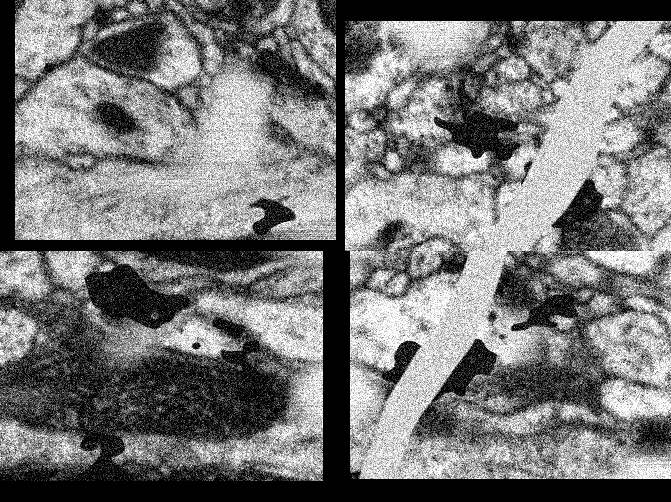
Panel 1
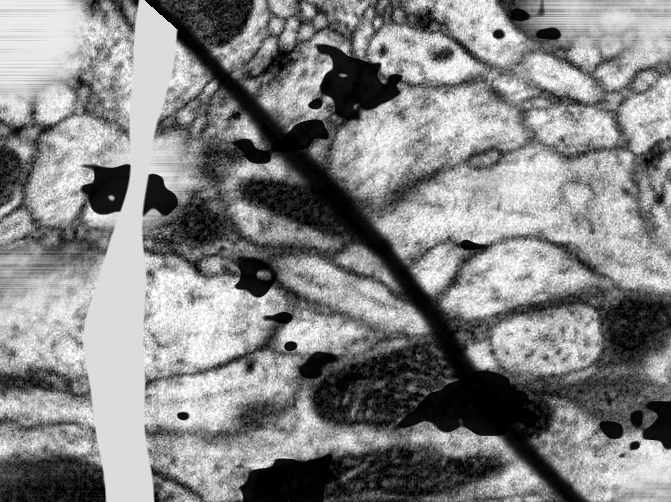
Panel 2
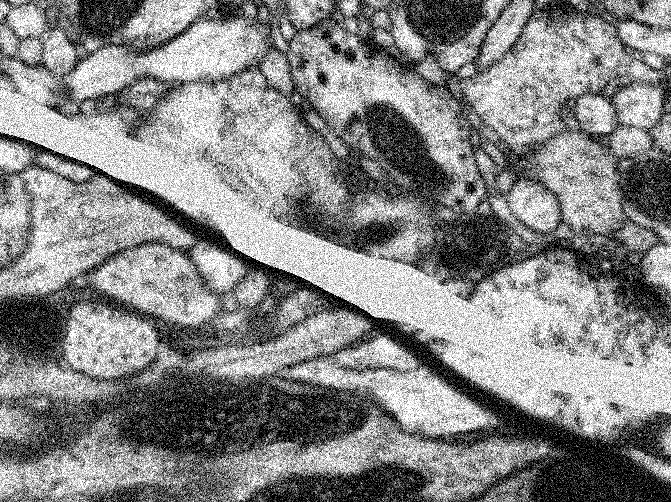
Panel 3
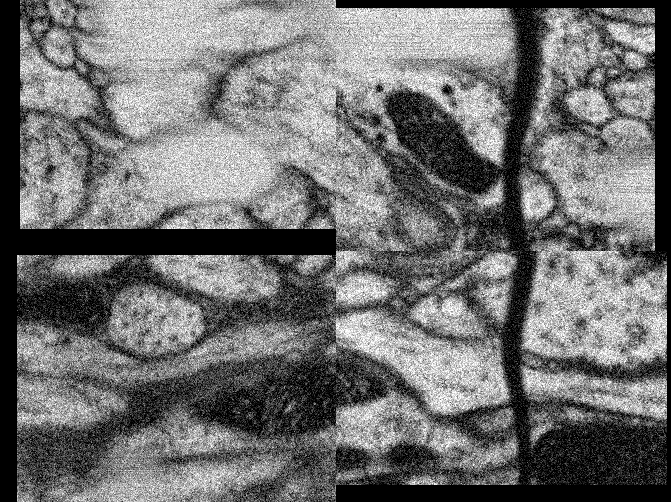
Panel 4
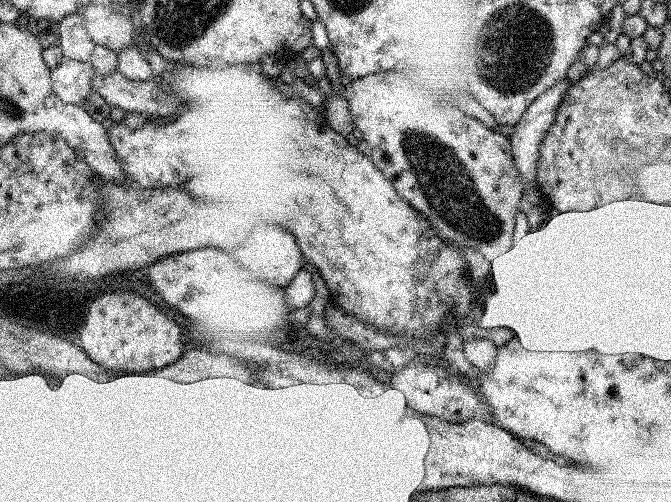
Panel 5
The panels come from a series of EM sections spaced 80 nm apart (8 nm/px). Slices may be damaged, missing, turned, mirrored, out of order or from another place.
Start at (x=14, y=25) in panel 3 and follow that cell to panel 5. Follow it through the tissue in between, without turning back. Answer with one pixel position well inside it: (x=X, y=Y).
(x=112, y=30)

